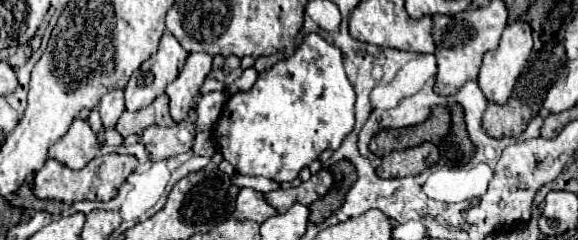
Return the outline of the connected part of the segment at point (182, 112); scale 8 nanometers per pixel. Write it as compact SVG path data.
M191 53L179 77L167 85L167 95L171 99L171 117L179 123L187 117L193 97L199 93L205 77L211 71L213 57L209 53Z

